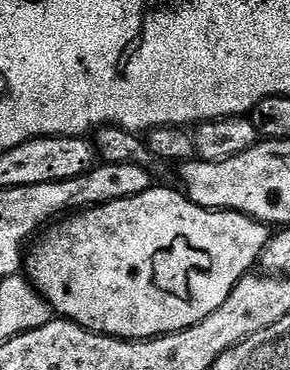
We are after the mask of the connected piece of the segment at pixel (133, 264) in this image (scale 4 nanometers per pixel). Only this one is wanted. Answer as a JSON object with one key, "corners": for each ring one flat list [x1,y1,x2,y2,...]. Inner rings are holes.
{"corners":[[152,186,147,191,124,200,108,200,105,204,79,210,76,216,70,216,63,218,68,220,60,219,52,223,34,241,35,249,32,250,31,256,29,252,25,260,25,275,35,285,35,289,51,304,56,317,72,320,74,324,80,324,81,327,88,328,90,332,100,332,103,336,116,336,118,340,151,340,154,336,167,336,171,332,180,332,189,326,197,326,197,322,209,318,209,314,213,314,213,310,217,310,217,306,221,306,225,298,229,298,229,294,235,289,241,277,248,275,254,269,251,268,254,264,256,267,260,263,265,246,272,237,268,225,261,224,250,216,240,212,202,208,200,204,194,204,186,195,178,196,173,189,158,188,158,186]]}

